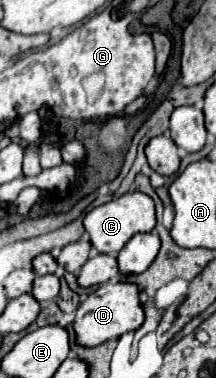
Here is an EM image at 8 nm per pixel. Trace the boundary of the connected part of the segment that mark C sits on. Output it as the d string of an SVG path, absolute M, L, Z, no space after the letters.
M126 192L120 198L114 198L102 206L92 208L84 216L84 228L90 234L90 242L98 252L118 254L124 244L138 232L152 232L156 226L156 208L154 200L144 192Z

